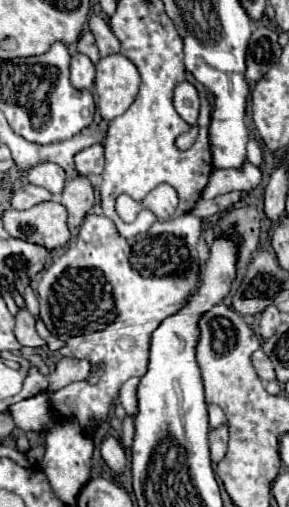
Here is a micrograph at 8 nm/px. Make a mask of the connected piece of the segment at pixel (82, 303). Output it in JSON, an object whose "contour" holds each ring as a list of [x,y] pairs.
{"contour":[[[185,213],[183,217],[177,217],[177,219],[171,219],[171,221],[157,221],[145,235],[139,235],[139,237],[133,237],[133,239],[121,237],[121,235],[117,233],[117,229],[115,229],[115,223],[113,223],[111,219],[107,219],[105,215],[87,215],[87,217],[85,217],[85,221],[83,221],[83,225],[81,225],[81,229],[79,229],[79,235],[77,235],[77,239],[75,239],[75,243],[73,243],[59,259],[55,259],[55,261],[45,269],[45,273],[43,273],[41,281],[39,281],[37,293],[39,293],[39,303],[41,303],[41,319],[43,319],[43,323],[47,325],[47,329],[49,329],[51,333],[55,331],[55,335],[61,337],[61,339],[67,343],[67,347],[69,347],[69,351],[71,351],[73,357],[77,357],[77,359],[87,359],[91,365],[103,363],[105,371],[103,371],[103,375],[99,377],[99,383],[97,383],[95,387],[85,387],[85,381],[83,381],[83,383],[75,383],[75,387],[59,389],[57,393],[53,393],[53,411],[55,411],[57,417],[59,417],[59,415],[61,415],[61,417],[75,417],[75,421],[79,421],[81,427],[85,427],[85,429],[89,429],[89,421],[91,421],[91,419],[95,419],[95,423],[99,425],[101,421],[105,421],[107,411],[109,411],[109,405],[117,399],[119,387],[121,387],[129,377],[143,377],[143,373],[147,371],[147,361],[149,361],[149,339],[151,339],[151,333],[159,327],[159,323],[161,323],[165,317],[169,317],[169,315],[173,315],[175,311],[179,311],[181,305],[187,301],[187,297],[189,297],[189,295],[193,293],[193,289],[197,287],[197,281],[199,281],[199,259],[197,259],[197,249],[195,249],[195,245],[197,245],[199,235],[201,235],[201,219],[195,217],[195,215],[191,215],[191,213]]]}

